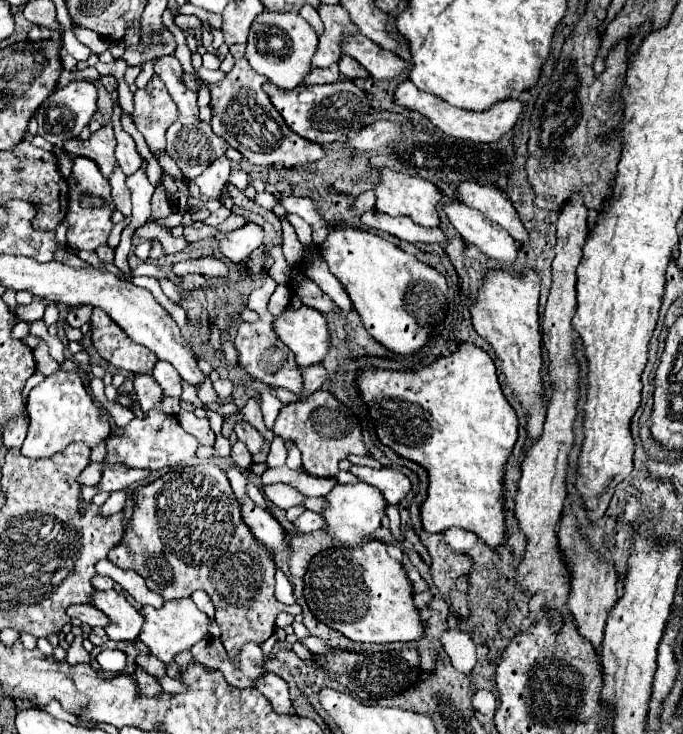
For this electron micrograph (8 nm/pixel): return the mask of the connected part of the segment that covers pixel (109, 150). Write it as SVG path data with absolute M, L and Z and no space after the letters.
M104 124L98 132L90 134L88 140L66 140L64 142L64 152L72 154L72 156L84 156L90 158L98 164L98 170L102 172L102 176L110 176L116 164L114 158L114 146L116 146L116 138L114 138L114 130L112 124Z

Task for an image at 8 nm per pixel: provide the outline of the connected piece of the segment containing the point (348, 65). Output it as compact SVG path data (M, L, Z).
M342 56L342 60L338 60L338 68L340 68L340 74L348 80L356 80L356 78L368 78L370 74L350 56Z

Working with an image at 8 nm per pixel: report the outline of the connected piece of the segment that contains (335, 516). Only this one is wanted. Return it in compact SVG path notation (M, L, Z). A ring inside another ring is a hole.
M336 484L326 496L326 508L322 510L322 516L326 520L326 532L330 538L338 540L344 546L358 546L364 544L372 532L382 524L382 516L386 510L386 500L378 492L378 488L370 484Z

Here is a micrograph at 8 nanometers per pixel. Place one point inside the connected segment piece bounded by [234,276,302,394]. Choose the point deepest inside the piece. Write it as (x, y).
(261, 355)

